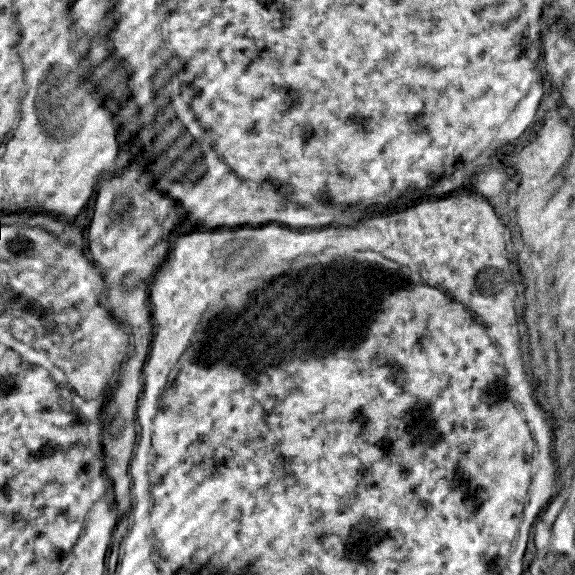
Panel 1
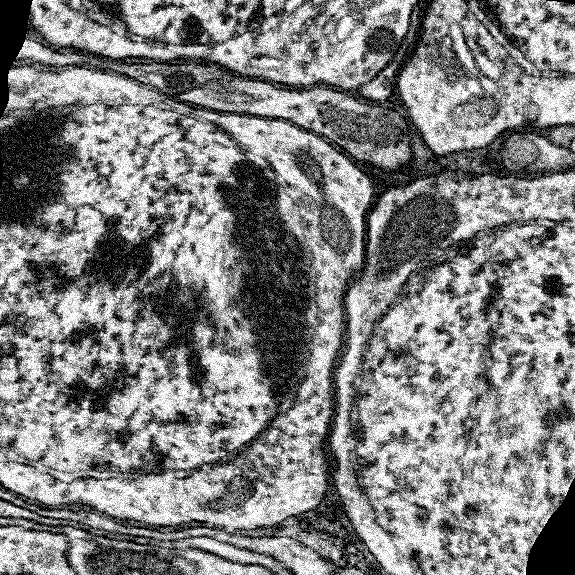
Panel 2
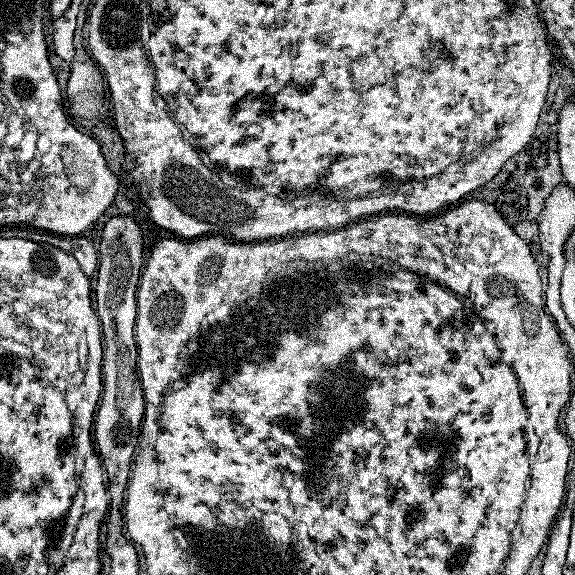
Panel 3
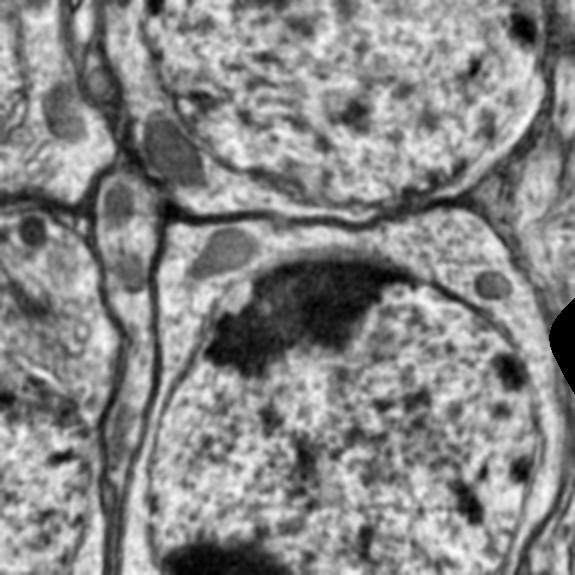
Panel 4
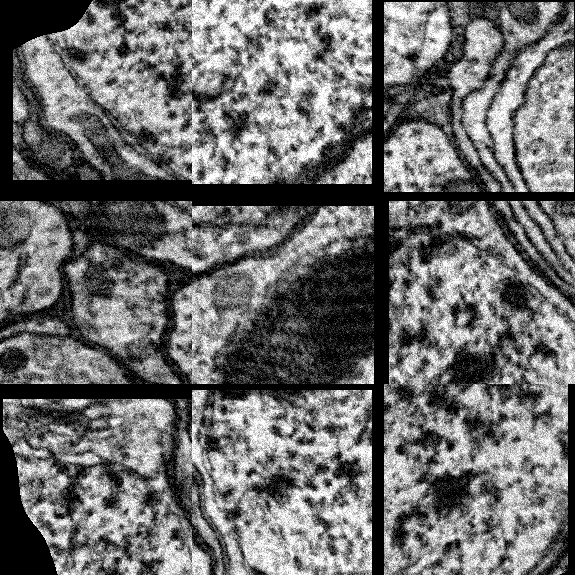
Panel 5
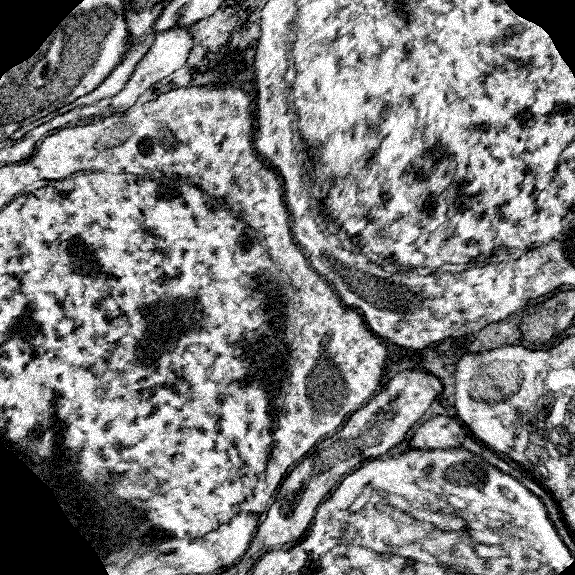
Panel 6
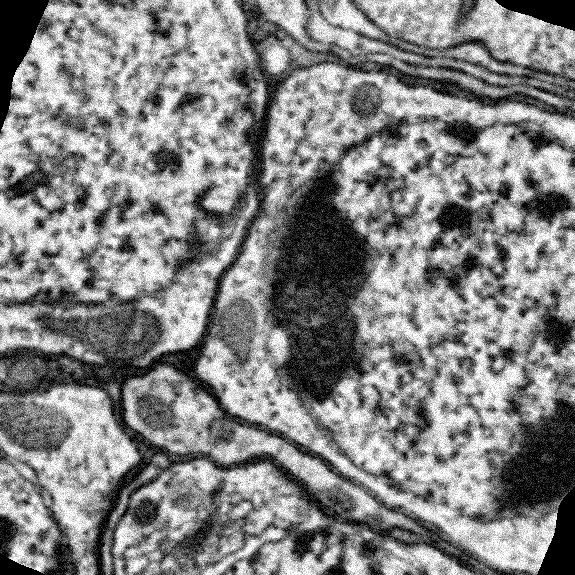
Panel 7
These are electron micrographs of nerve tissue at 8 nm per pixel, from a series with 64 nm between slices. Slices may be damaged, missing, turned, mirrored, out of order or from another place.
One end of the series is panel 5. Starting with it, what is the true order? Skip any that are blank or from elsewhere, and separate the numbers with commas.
5, 1, 7, 4, 2, 3, 6

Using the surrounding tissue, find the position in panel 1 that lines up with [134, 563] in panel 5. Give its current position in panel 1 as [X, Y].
[39, 475]

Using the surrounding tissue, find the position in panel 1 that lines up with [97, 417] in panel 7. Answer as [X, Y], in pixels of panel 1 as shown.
[92, 166]

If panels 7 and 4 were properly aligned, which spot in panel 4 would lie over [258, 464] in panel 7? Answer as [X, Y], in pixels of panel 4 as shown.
[123, 333]

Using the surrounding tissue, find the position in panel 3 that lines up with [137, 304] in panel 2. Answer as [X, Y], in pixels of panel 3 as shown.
[351, 436]

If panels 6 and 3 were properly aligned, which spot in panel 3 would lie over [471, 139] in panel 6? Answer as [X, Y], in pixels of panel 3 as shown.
[286, 61]

